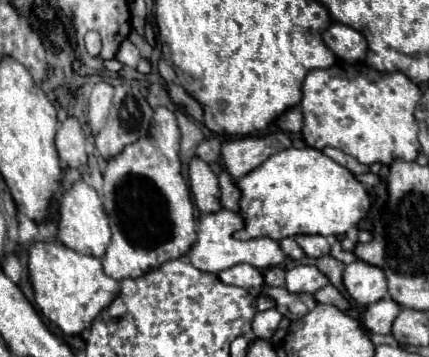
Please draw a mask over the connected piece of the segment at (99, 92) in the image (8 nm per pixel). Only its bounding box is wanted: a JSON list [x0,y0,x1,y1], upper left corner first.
[90,81,114,133]

